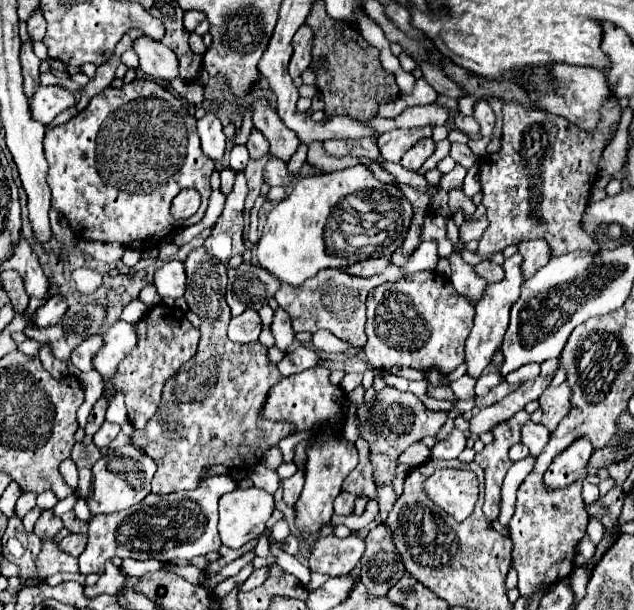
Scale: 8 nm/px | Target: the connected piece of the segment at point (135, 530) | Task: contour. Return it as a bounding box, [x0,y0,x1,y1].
[78,475,236,573]

